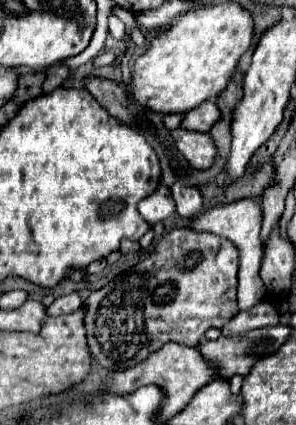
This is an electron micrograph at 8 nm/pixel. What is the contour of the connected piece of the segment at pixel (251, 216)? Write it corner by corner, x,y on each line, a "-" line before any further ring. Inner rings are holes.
242,198
232,204
224,206
214,206
208,208
204,214
200,212
198,216
190,218
188,226
196,232
212,232
216,236
228,238
230,242
236,244
240,252
240,270
238,270
238,306
240,310
248,310
254,304
262,302
266,296
266,286
260,278
260,260
262,260
262,240
260,240
260,228
262,228
262,200
258,198

